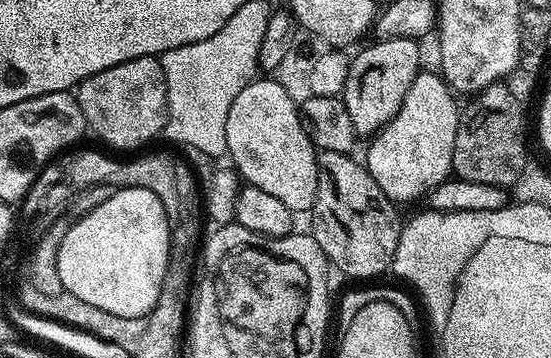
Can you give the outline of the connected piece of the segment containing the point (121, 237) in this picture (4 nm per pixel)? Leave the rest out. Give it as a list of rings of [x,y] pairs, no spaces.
[[[119,188],[118,193],[112,195],[97,206],[89,213],[81,217],[73,223],[70,223],[65,229],[65,237],[59,240],[58,248],[58,274],[61,279],[62,289],[76,300],[97,307],[99,310],[107,311],[110,314],[121,315],[123,318],[135,318],[136,316],[148,316],[157,304],[157,299],[161,293],[163,286],[163,278],[165,271],[169,265],[169,233],[171,231],[171,216],[163,206],[163,202],[159,202],[159,198],[155,198],[155,194],[151,194],[151,190],[143,190],[142,188]]]

